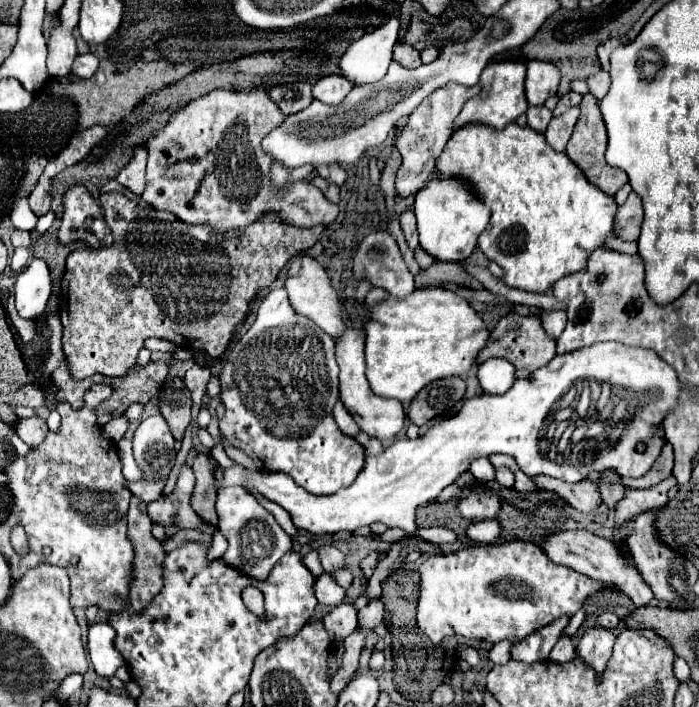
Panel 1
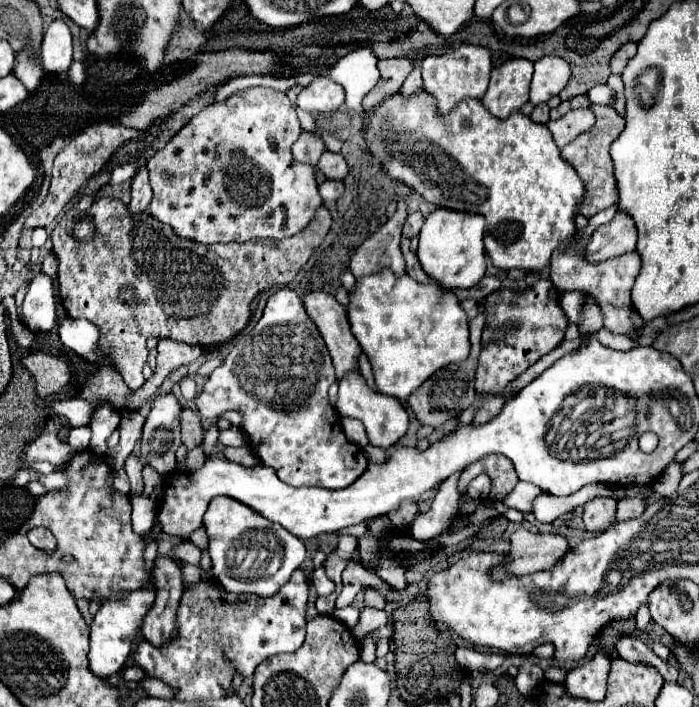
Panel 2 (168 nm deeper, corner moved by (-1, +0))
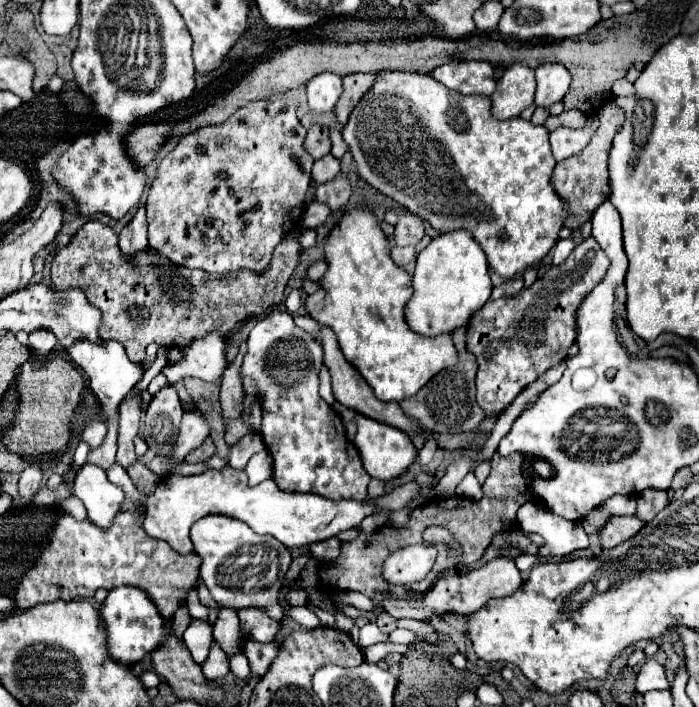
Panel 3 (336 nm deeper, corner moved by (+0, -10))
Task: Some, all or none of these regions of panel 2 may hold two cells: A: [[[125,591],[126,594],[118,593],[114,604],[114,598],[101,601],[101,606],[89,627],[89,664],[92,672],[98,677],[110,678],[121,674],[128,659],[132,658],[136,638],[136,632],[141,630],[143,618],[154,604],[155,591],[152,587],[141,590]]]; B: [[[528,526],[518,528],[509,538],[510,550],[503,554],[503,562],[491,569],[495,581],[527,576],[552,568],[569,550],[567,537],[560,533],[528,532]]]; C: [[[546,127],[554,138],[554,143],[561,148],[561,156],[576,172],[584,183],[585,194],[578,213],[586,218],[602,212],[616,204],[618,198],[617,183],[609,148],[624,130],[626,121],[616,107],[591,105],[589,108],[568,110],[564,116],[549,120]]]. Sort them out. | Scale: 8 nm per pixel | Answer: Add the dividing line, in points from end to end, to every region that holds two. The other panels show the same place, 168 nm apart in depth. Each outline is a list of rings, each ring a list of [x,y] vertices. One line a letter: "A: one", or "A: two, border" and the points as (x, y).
A: one
B: one
C: two, border (590, 106), (594, 115), (593, 125), (561, 148)

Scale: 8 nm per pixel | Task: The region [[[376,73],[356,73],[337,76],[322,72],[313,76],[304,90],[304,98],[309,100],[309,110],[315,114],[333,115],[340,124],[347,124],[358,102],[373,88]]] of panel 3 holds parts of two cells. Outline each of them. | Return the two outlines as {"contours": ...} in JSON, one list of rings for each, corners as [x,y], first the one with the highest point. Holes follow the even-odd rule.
{"contours":[[[[322,72],[313,76],[304,90],[304,98],[309,100],[309,110],[315,114],[333,115],[334,108],[343,94],[342,76],[331,72]]],[[[356,73],[342,77],[343,94],[334,108],[333,116],[340,124],[347,124],[358,102],[373,88],[378,75],[376,73]]]]}

